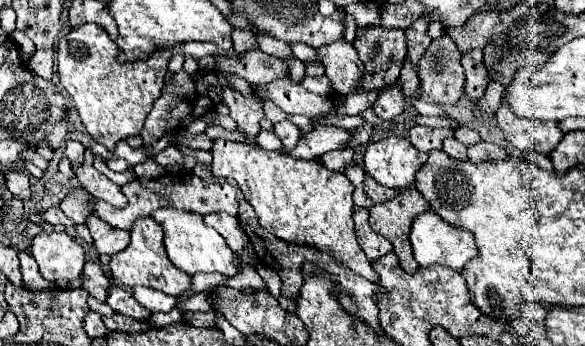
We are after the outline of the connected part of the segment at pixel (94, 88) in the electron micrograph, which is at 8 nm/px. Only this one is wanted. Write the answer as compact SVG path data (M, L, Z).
M82 25L70 31L60 39L58 45L58 77L62 87L74 101L74 107L90 133L90 137L104 145L108 151L114 151L116 143L130 137L140 135L146 115L152 109L152 103L160 97L164 87L164 77L168 73L168 63L172 53L206 57L206 55L230 55L230 51L222 51L214 43L188 43L180 45L180 49L162 49L154 53L148 61L136 63L120 63L116 59L116 43L100 29L100 25Z

